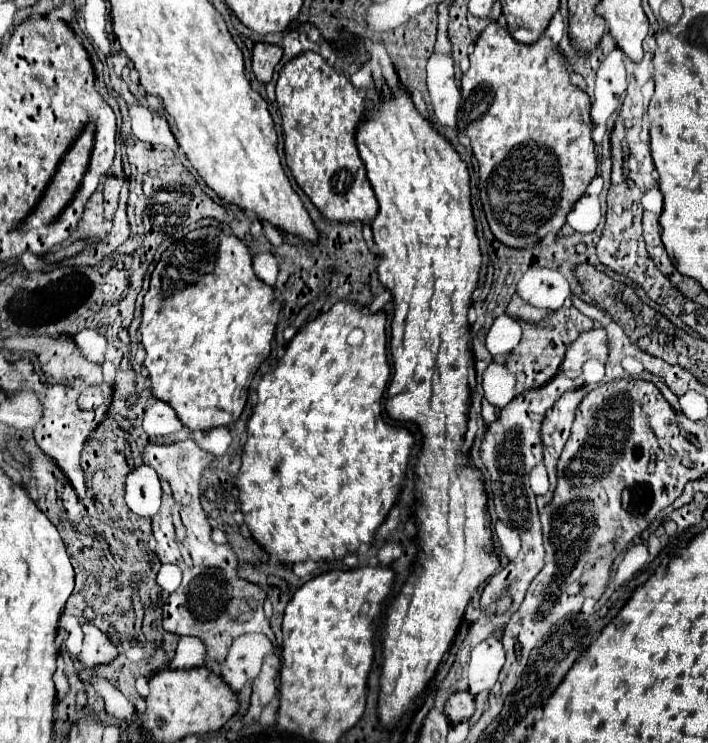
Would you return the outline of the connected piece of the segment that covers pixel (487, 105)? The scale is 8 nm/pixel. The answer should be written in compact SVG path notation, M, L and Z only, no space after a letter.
M492 21L478 37L476 47L470 55L470 69L462 75L462 83L460 83L460 91L462 91L462 101L460 101L460 109L458 109L458 129L464 131L470 139L472 139L472 153L478 159L480 165L480 201L486 213L486 219L490 223L492 233L496 235L498 241L502 241L508 247L526 247L532 249L536 241L544 239L548 233L558 233L560 227L566 223L566 215L568 211L574 207L574 203L586 193L592 177L596 175L598 169L598 157L596 157L596 143L592 141L592 129L594 123L590 119L590 95L584 93L580 87L572 85L570 81L572 73L568 69L566 57L558 51L556 45L552 45L552 39L548 35L542 35L536 43L518 43L510 33L508 27L502 27L498 21Z

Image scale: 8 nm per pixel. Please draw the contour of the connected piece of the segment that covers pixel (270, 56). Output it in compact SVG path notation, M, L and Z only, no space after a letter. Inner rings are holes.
M256 43L252 51L252 71L260 83L268 83L272 79L274 67L282 59L282 45L272 43Z

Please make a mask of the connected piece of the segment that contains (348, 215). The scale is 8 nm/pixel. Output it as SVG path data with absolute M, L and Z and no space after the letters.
M312 51L286 63L276 83L286 165L302 191L330 221L370 221L378 213L374 189L370 187L354 143L354 129L364 117L366 99L366 89L356 89L348 77L338 73Z

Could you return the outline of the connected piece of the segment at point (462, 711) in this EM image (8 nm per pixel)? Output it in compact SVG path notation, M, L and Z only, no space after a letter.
M468 691L454 693L446 703L446 715L454 725L468 721L474 715L474 711L476 711L476 703Z

